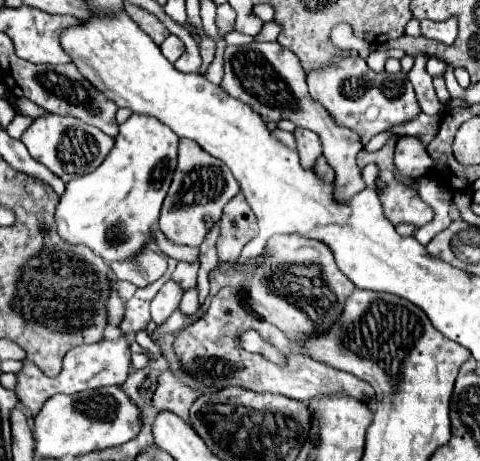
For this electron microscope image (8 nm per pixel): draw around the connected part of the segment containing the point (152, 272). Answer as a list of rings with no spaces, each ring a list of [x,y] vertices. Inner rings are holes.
[[[145,248],[135,260],[111,264],[111,270],[119,280],[129,280],[135,286],[147,286],[165,274],[167,262],[153,250]]]

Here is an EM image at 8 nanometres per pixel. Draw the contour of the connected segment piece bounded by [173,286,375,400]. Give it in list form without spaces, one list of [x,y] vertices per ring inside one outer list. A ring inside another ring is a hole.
[[[225,286],[221,288],[209,302],[207,312],[193,324],[189,324],[181,334],[175,338],[173,348],[175,356],[179,358],[181,370],[187,372],[193,380],[201,382],[207,388],[229,388],[229,386],[241,386],[255,392],[273,392],[283,394],[295,400],[311,400],[325,394],[347,394],[357,400],[373,400],[375,392],[369,384],[355,378],[353,374],[333,370],[327,364],[321,364],[317,360],[309,360],[309,356],[301,356],[301,352],[293,352],[291,342],[285,338],[285,334],[275,328],[273,324],[261,320],[251,308],[245,306],[243,300],[245,290],[241,286]],[[247,330],[259,332],[263,340],[269,340],[275,348],[281,348],[285,352],[287,362],[285,364],[273,364],[265,360],[263,356],[245,352],[241,348],[241,336]]]

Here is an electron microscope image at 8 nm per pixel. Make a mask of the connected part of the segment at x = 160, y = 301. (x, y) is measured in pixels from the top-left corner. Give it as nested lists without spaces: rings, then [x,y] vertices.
[[[173,280],[165,282],[163,288],[157,292],[157,296],[153,298],[153,302],[150,304],[150,314],[155,324],[163,324],[171,312],[179,306],[181,302],[181,288],[177,288],[177,284],[173,284]]]

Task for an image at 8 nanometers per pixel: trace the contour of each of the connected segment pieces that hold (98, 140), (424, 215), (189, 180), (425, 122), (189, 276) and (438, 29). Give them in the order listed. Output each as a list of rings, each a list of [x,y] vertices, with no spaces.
[[[47,114],[43,118],[37,118],[29,130],[21,136],[21,142],[27,146],[29,154],[45,164],[53,174],[57,174],[63,182],[69,182],[77,176],[85,176],[93,172],[109,154],[113,148],[113,138],[103,134],[99,128],[89,126],[77,118],[71,116],[57,116],[57,114]]]
[[[382,170],[379,175],[383,182],[387,182],[385,188],[379,188],[379,200],[385,218],[391,218],[393,226],[407,222],[419,228],[431,222],[433,210],[421,202],[413,188],[398,183],[392,171]]]
[[[179,138],[179,164],[169,188],[169,194],[161,208],[159,230],[173,242],[183,246],[199,246],[207,234],[207,230],[221,218],[223,206],[239,192],[239,184],[235,176],[231,176],[229,168],[209,156],[197,142]]]
[[[419,114],[419,118],[405,122],[403,126],[395,126],[390,131],[398,135],[417,136],[425,142],[425,146],[429,144],[437,135],[441,122],[441,114],[429,116],[429,114]]]
[[[179,262],[171,278],[173,278],[175,282],[179,282],[179,284],[183,286],[183,290],[187,290],[187,288],[195,286],[195,282],[197,282],[199,267],[200,265],[197,262]]]
[[[450,18],[444,22],[423,20],[421,22],[421,34],[444,44],[451,44],[458,34],[457,18]]]

